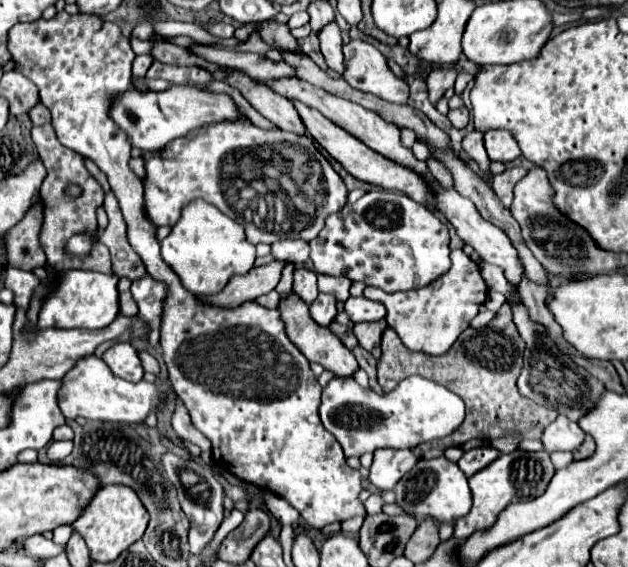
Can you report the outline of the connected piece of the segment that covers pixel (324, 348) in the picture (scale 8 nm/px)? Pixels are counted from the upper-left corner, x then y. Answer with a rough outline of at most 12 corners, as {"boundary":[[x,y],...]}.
{"boundary":[[298,295],[280,301],[290,341],[338,379],[360,369]]}

